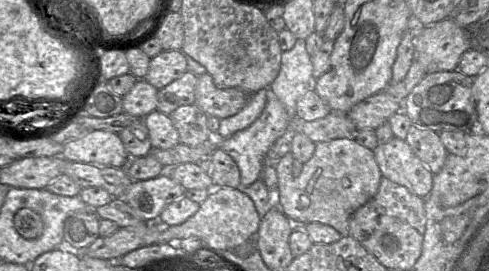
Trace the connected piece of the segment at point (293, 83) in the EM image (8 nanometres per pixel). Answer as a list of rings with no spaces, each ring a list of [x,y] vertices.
[[[297,39],[292,49],[283,51],[279,73],[269,89],[283,104],[289,116],[294,118],[297,101],[313,88],[314,82],[312,59],[306,50],[306,42]]]

